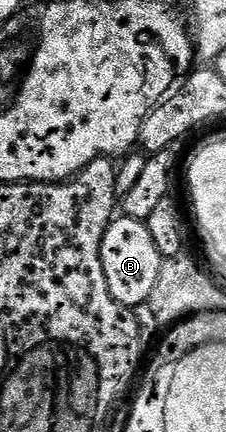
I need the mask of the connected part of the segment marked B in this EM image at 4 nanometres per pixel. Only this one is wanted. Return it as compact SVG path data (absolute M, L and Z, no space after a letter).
M124 216L114 217L103 236L101 259L103 276L107 276L107 288L111 296L124 306L144 307L151 296L151 288L155 288L155 280L159 280L163 261L159 248L155 248L148 222Z

